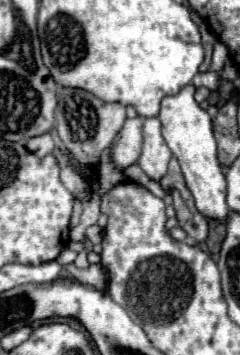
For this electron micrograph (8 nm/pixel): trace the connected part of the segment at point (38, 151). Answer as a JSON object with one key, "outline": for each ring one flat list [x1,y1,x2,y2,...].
{"outline":[[44,134,44,136,34,136,26,142,26,148,36,154,36,156,48,156,52,154,54,150,54,142,52,142,52,136,50,134]]}

